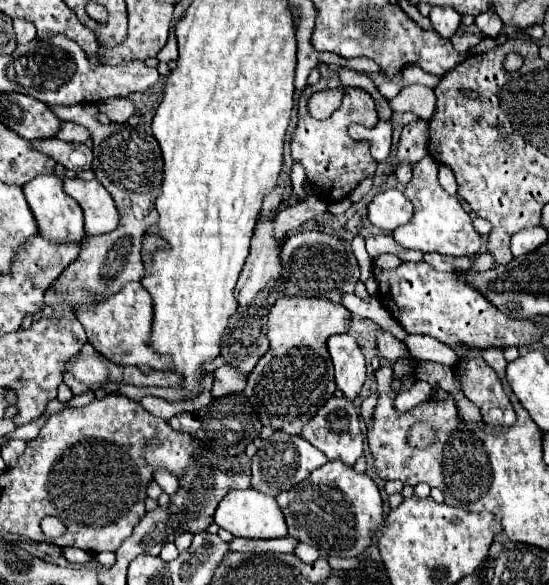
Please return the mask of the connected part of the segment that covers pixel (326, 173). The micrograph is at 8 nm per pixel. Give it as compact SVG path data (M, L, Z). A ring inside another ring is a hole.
M318 64L316 66L322 74L322 80L314 86L308 86L300 100L298 100L298 126L292 134L290 140L290 148L292 148L292 158L296 162L300 162L306 168L306 178L312 182L316 194L328 202L332 202L332 194L334 194L334 202L342 200L344 196L348 196L364 178L374 176L376 172L376 160L370 156L368 152L368 140L352 140L348 136L348 128L352 124L362 124L366 128L372 128L378 122L378 114L374 108L374 100L372 96L362 90L362 88L346 88L344 100L340 104L340 108L326 120L316 120L308 114L308 100L314 92L320 90L328 90L328 88L340 88L340 78L334 70L328 68L328 64Z

